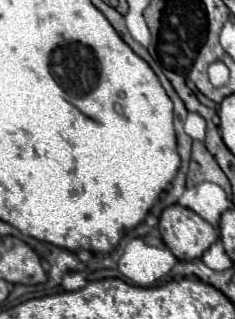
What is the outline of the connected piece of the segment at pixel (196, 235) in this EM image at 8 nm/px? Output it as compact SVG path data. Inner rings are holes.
M170 205L162 211L158 231L166 247L180 261L200 259L218 239L218 233L210 223L202 221L202 217L198 217L194 211L182 209L180 205Z

